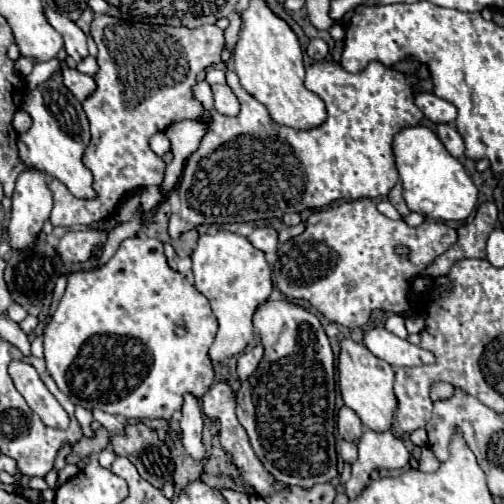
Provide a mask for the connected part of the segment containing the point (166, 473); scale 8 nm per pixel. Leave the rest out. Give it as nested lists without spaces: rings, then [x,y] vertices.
[[[142,422],[128,424],[124,436],[112,436],[112,448],[118,456],[132,460],[140,476],[160,490],[174,474],[168,446]]]

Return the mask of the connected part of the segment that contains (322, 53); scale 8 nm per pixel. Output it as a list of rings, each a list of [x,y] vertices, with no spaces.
[[[314,38],[308,42],[306,46],[306,54],[312,58],[312,60],[324,60],[328,56],[328,46],[324,40],[320,38]]]

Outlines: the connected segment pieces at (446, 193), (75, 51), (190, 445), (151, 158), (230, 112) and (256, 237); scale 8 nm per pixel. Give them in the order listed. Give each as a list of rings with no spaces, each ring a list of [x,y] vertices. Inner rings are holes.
[[[414,126],[402,130],[394,138],[394,154],[404,184],[404,200],[412,212],[436,222],[462,222],[474,212],[478,188],[466,174],[464,166],[454,156],[448,156],[448,150],[436,140],[436,134],[430,128]]]
[[[46,6],[44,10],[46,10],[46,18],[48,18],[48,22],[52,24],[52,28],[62,34],[62,38],[64,38],[64,48],[66,48],[68,56],[74,58],[76,64],[82,62],[82,60],[88,56],[88,46],[86,46],[86,36],[84,36],[84,32],[82,32],[76,24],[72,24],[70,20],[64,20],[64,16],[52,12],[52,8]]]
[[[184,396],[180,430],[182,430],[180,440],[184,450],[194,460],[206,458],[206,448],[202,444],[202,412],[200,412],[200,402],[194,396]]]
[[[108,14],[94,16],[92,20],[92,38],[98,46],[98,74],[94,76],[98,88],[88,100],[82,104],[84,112],[90,120],[92,130],[92,144],[94,152],[84,154],[84,164],[94,174],[94,188],[98,192],[96,200],[76,200],[64,184],[58,180],[50,182],[50,192],[54,196],[54,208],[50,214],[52,226],[90,226],[94,222],[100,222],[114,214],[114,206],[132,190],[132,188],[146,188],[146,186],[158,186],[164,180],[164,168],[160,156],[156,156],[148,140],[156,132],[164,132],[174,122],[192,118],[196,120],[202,116],[202,104],[194,98],[192,88],[196,84],[196,74],[202,72],[208,66],[214,66],[220,62],[220,52],[224,48],[224,30],[218,26],[198,26],[198,28],[174,28],[174,26],[156,26],[156,24],[144,24],[140,22],[128,22],[122,18],[114,18]]]
[[[214,84],[214,110],[224,116],[236,116],[240,112],[240,102],[226,84]]]
[[[256,228],[248,240],[258,248],[262,250],[264,254],[270,254],[270,252],[276,252],[278,250],[278,232],[274,228]]]

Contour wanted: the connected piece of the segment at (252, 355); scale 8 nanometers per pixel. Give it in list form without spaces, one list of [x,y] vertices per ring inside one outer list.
[[[258,344],[258,346],[254,346],[250,352],[244,352],[240,358],[238,358],[238,376],[240,376],[240,380],[246,380],[254,370],[256,370],[256,366],[258,366],[258,362],[260,362],[260,358],[262,358],[262,346]]]

